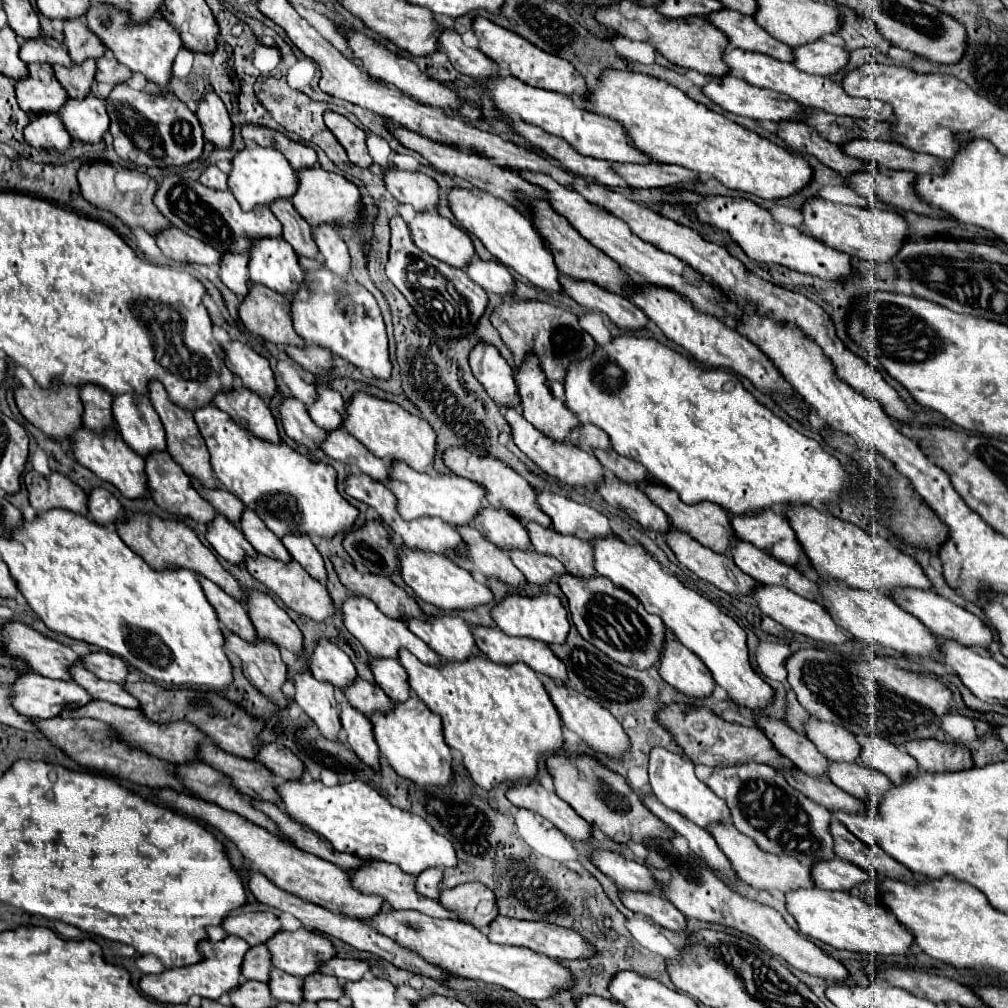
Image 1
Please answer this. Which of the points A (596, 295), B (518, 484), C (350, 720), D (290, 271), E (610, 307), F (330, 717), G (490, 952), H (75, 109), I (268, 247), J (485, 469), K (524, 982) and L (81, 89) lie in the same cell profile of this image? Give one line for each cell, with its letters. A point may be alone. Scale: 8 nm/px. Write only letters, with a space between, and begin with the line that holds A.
A E
B J
C
D I
F
G K
H
L

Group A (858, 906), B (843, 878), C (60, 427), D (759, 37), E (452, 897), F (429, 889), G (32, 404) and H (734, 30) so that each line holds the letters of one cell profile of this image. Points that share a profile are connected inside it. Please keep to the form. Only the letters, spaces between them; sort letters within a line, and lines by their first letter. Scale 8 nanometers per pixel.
A
B
C G
D H
E
F

